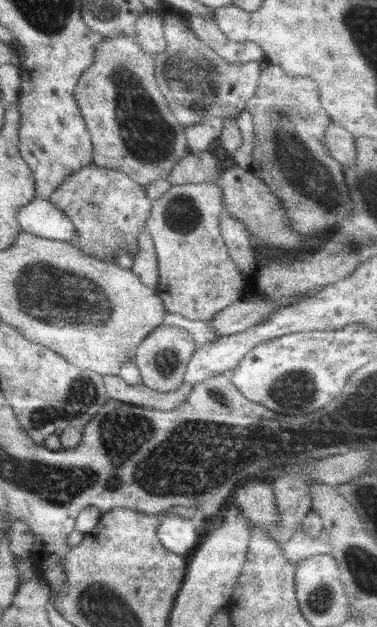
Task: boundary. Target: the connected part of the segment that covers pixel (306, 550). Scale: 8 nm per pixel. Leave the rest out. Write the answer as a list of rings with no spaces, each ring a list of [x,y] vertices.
[[[298,531],[284,544],[284,555],[296,569],[300,561],[311,557],[311,555],[328,554],[331,551],[330,542],[329,535],[324,531],[313,538],[303,531]]]

